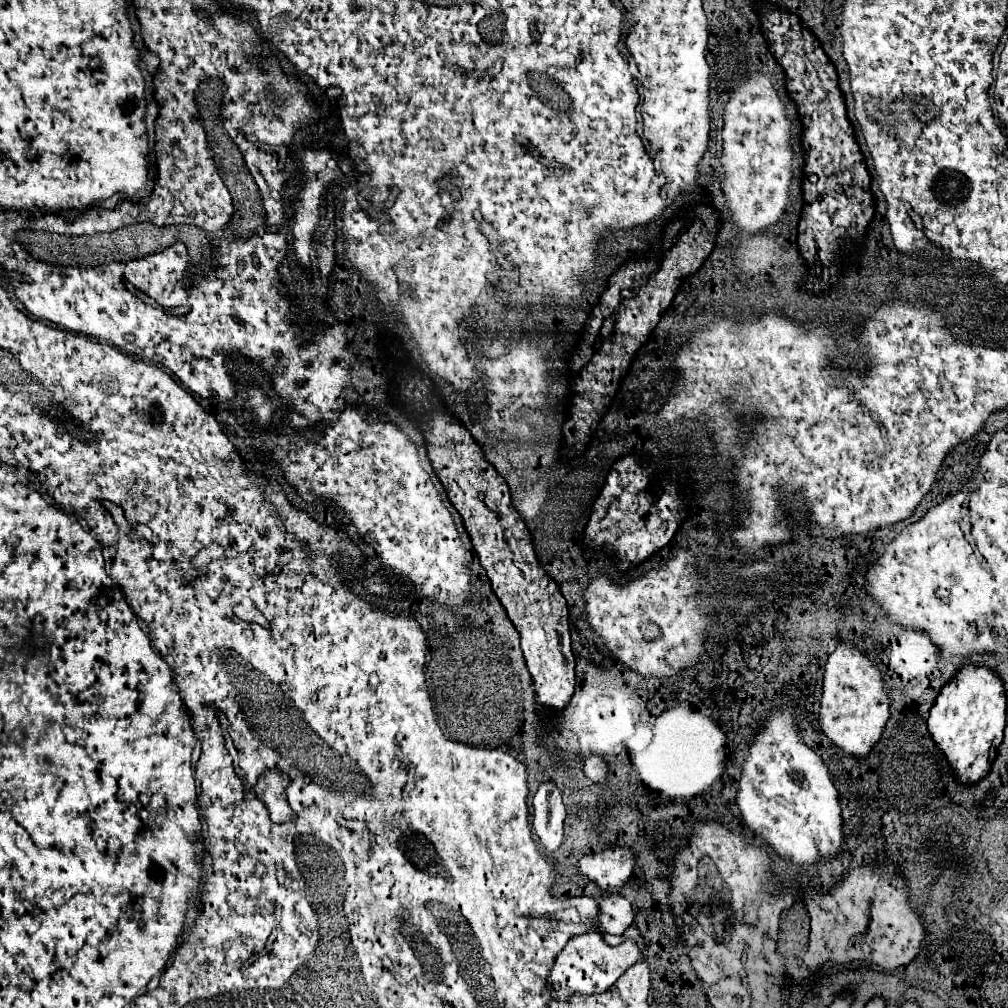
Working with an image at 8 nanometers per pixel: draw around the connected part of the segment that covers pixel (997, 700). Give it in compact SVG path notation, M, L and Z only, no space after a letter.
M963 666L957 676L939 692L927 724L933 740L947 756L957 778L963 782L981 780L991 768L991 758L995 752L991 748L999 748L1003 728L1007 724L1007 696L1003 678L987 666Z

